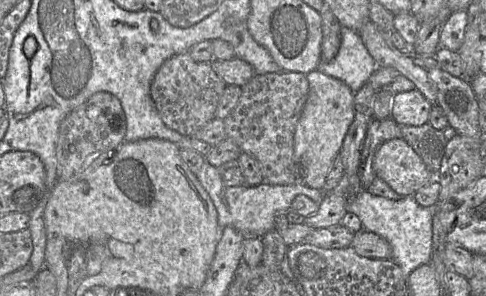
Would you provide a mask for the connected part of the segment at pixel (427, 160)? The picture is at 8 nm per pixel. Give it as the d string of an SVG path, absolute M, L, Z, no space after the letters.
M430 123L421 126L399 125L399 127L401 139L413 146L427 170L436 177L448 142L443 131L435 129Z

